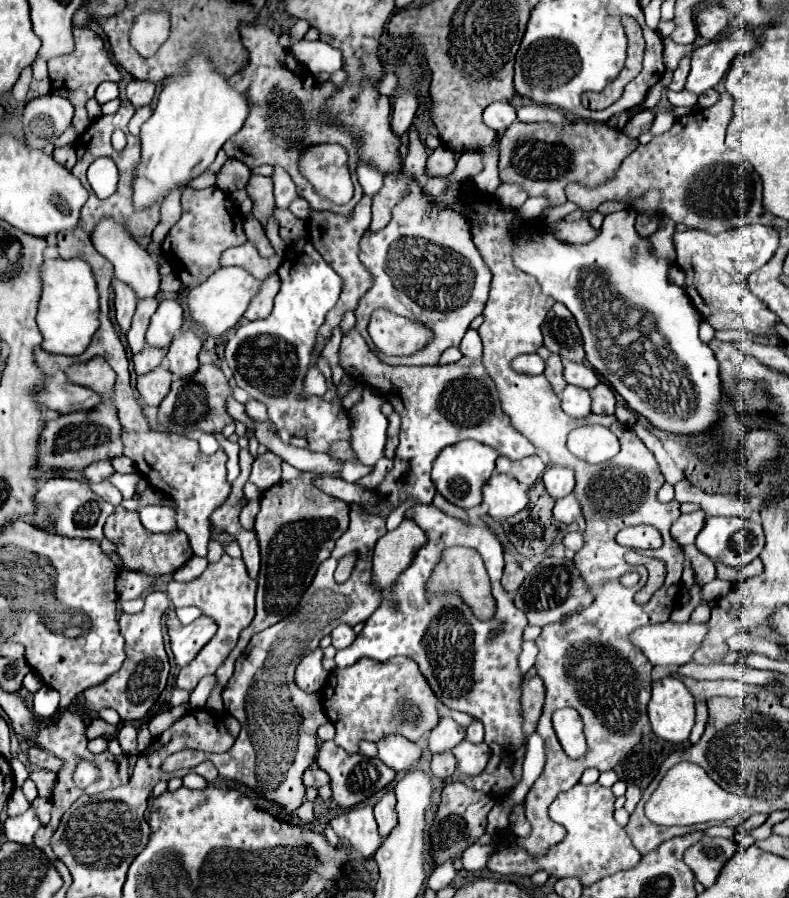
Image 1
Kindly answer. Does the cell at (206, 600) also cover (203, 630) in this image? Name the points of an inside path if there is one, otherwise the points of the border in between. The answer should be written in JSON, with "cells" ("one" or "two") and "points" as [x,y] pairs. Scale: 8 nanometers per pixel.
{"cells":"two","points":[[181,668],[187,667],[217,633],[218,625],[216,625],[216,622],[211,617],[204,616]]}

